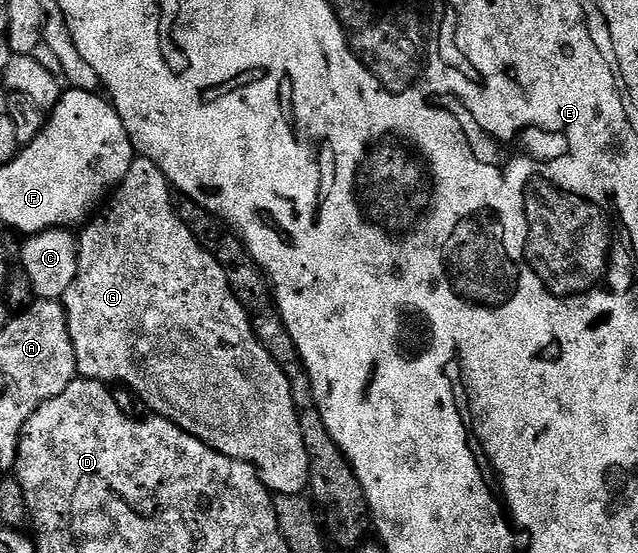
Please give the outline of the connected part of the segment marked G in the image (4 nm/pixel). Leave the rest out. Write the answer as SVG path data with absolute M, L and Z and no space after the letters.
M133 158L130 169L119 187L111 192L106 205L101 206L98 213L93 214L83 224L82 230L84 232L79 232L78 235L78 273L74 281L70 281L70 289L66 289L62 300L70 329L70 341L74 341L77 376L81 379L96 379L105 385L127 387L129 391L134 392L137 399L148 406L153 416L169 419L174 425L198 437L198 441L202 441L207 447L213 447L226 457L249 463L269 491L276 495L304 495L308 491L310 457L306 453L306 441L302 441L300 412L294 405L290 381L283 369L274 361L274 357L270 357L270 353L266 353L266 349L256 340L248 310L232 292L223 265L192 236L190 229L186 229L186 225L178 217L174 191L162 169L158 169L158 165L154 165L154 161L149 159Z

